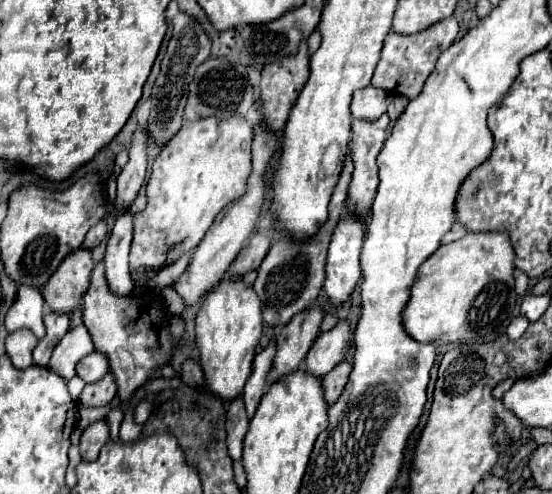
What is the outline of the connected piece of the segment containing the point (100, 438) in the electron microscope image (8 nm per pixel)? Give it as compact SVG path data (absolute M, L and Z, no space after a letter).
M96 421L96 423L88 425L80 439L82 461L96 461L100 449L106 445L106 441L108 441L108 425L104 421Z

